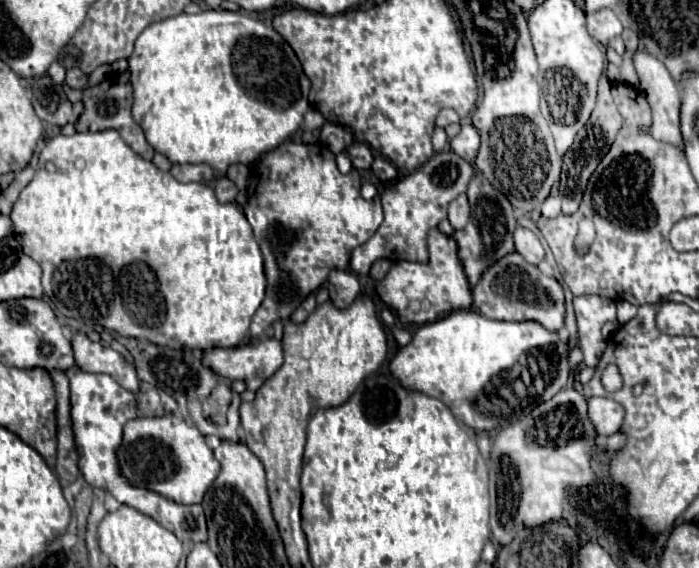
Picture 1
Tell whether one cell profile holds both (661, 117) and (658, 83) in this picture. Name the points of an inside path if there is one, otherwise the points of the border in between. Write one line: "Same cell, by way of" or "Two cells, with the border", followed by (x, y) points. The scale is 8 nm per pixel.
Same cell, by way of (660, 104)

